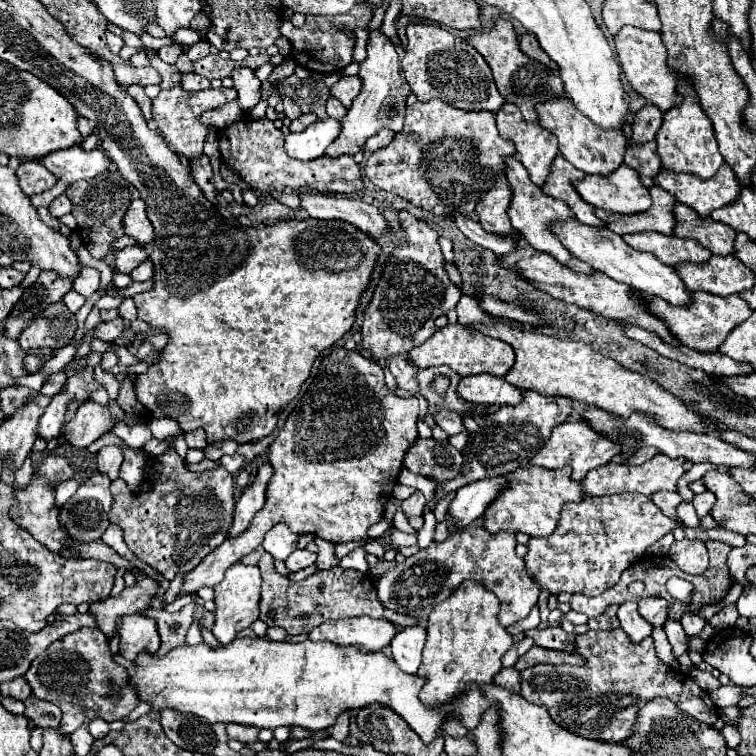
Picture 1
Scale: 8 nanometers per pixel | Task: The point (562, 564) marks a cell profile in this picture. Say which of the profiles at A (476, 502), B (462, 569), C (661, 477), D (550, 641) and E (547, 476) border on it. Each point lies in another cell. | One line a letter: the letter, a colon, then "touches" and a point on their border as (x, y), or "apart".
A: apart
B: touches (530, 575)
C: touches (620, 492)
D: apart
E: touches (558, 519)

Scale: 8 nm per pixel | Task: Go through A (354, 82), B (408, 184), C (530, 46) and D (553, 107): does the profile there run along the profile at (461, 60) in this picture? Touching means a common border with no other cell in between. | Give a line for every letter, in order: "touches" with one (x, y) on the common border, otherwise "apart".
A: apart
B: touches (450, 104)
C: apart
D: apart

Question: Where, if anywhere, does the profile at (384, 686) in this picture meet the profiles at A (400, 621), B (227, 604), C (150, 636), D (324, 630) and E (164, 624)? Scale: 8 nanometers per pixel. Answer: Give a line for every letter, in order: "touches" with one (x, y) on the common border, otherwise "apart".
A: apart
B: touches (230, 641)
C: touches (141, 654)
D: touches (344, 646)
E: touches (168, 651)

